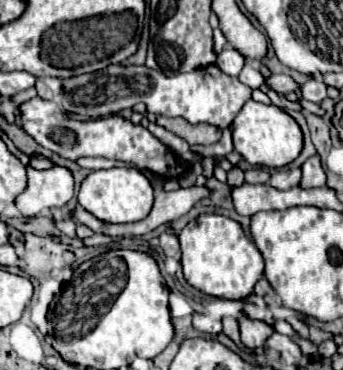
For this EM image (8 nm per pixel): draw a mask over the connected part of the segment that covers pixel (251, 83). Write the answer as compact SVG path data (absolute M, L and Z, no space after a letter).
M247 64L243 70L241 70L241 74L239 74L239 80L241 80L243 84L247 84L249 88L261 88L261 86L265 84L263 76L259 74L259 70L251 68L249 64Z

